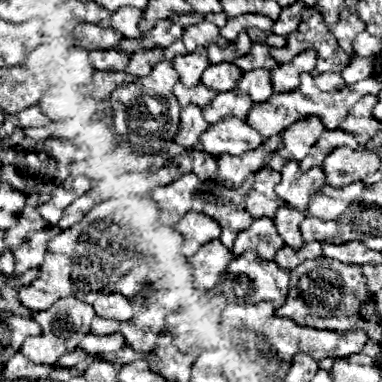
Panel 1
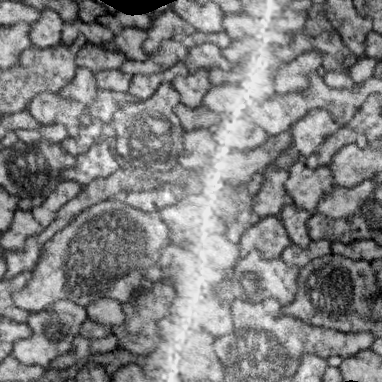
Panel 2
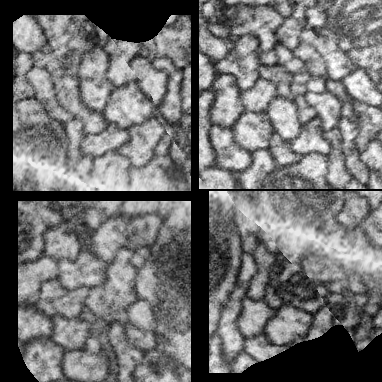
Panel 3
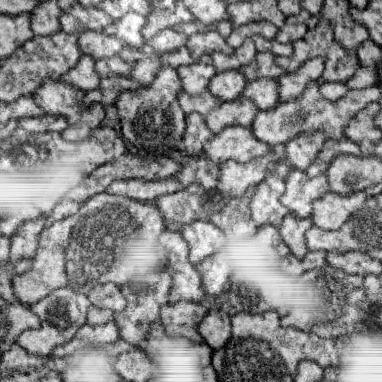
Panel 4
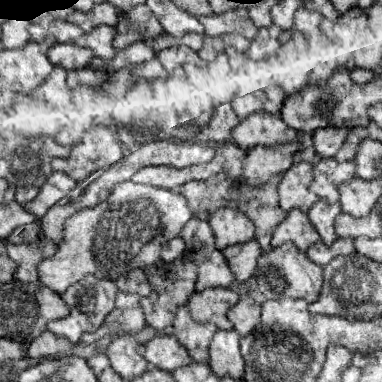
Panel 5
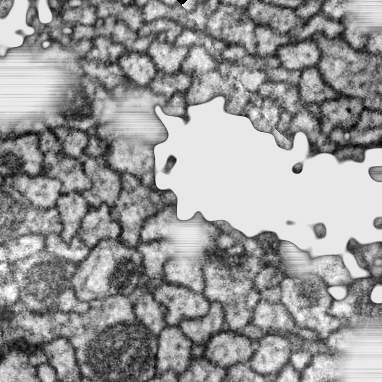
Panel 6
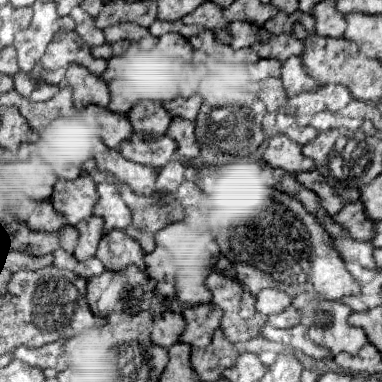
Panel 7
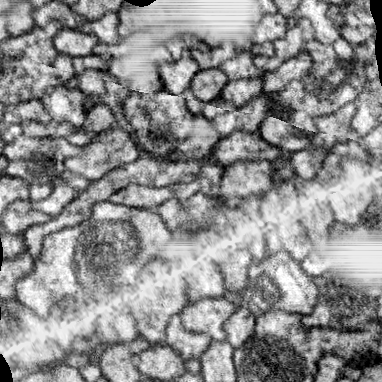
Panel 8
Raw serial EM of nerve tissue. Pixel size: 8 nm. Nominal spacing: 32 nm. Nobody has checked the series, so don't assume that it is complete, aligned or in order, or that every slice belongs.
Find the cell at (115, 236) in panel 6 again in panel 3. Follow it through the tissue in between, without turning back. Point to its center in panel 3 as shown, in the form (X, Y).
(108, 173)

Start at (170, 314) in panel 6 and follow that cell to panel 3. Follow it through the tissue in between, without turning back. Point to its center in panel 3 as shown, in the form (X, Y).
(87, 269)

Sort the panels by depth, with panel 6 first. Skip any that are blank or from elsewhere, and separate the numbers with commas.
6, 8, 5, 4, 1, 2, 7, 3

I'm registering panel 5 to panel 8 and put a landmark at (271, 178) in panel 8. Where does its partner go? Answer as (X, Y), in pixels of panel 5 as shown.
(290, 158)

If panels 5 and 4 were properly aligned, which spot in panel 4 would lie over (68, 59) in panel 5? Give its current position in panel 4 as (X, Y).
(96, 46)

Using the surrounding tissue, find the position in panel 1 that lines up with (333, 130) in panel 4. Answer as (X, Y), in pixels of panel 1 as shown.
(328, 121)

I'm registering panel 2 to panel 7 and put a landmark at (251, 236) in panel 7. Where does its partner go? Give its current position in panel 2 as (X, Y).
(127, 247)

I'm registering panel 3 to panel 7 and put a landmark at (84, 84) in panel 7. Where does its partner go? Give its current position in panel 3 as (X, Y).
(246, 56)

